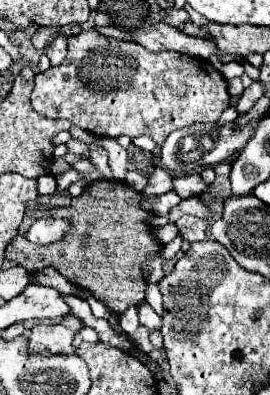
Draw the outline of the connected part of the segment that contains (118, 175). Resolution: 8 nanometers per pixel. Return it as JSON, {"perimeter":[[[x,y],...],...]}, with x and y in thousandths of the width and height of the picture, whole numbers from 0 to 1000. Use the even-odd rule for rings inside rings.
{"perimeter":[[[367,349],[367,365],[404,385],[404,425],[419,441],[419,456],[463,456],[470,441],[470,380],[448,375],[419,349]]]}

